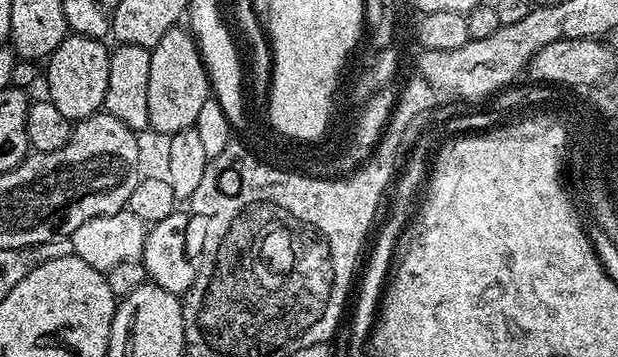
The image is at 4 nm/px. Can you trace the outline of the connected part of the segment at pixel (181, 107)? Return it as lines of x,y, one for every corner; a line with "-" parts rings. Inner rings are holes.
175,26
160,38
160,42
150,49
150,69
148,70
148,118
149,127
158,132
173,134
193,128
200,118
204,102
211,99
211,83
206,68
198,52
198,44
185,27

